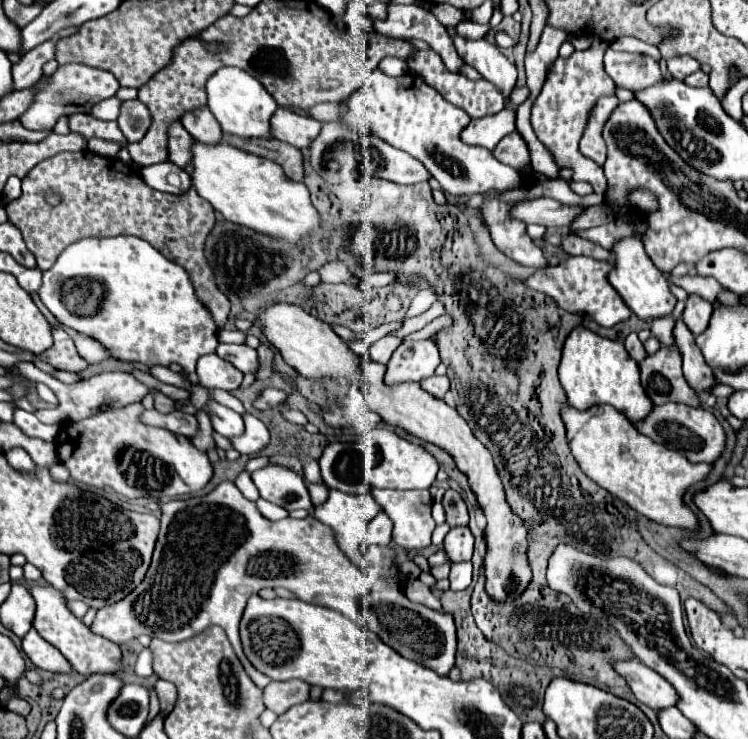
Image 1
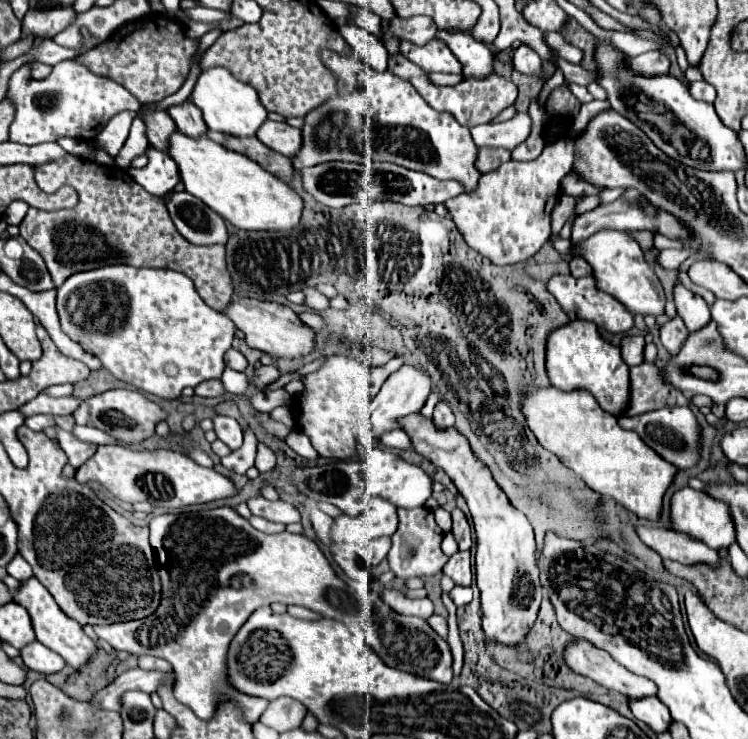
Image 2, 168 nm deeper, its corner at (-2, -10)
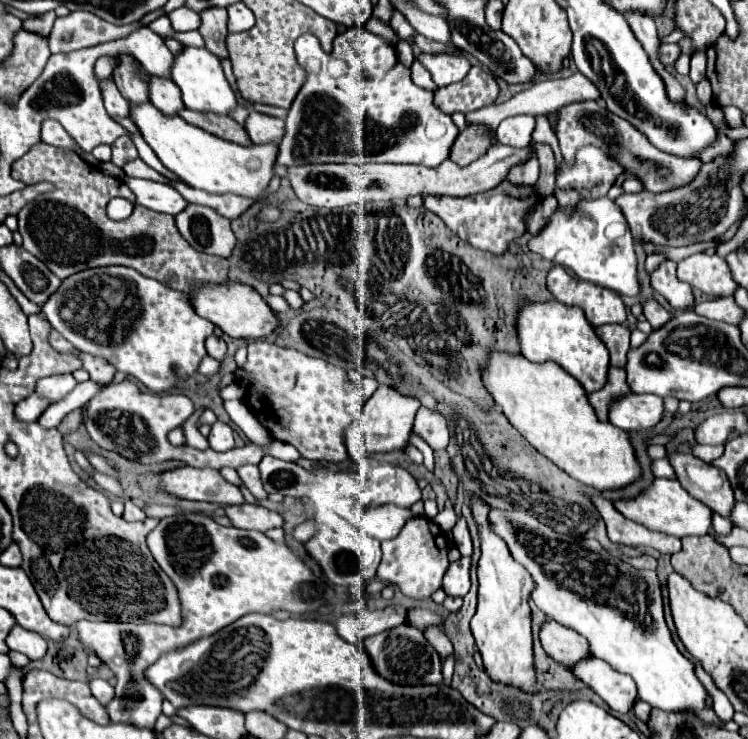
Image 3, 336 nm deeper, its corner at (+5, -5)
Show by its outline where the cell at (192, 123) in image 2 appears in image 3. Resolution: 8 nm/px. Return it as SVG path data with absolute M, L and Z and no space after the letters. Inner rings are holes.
M158 76L150 78L150 102L168 116L176 116L182 108L184 102L180 98L180 88L172 80L164 80Z

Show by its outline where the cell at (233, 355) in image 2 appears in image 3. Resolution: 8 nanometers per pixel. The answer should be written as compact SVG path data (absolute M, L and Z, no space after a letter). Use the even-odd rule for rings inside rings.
M210 336L210 338L206 340L206 350L208 350L208 354L210 354L212 358L224 360L224 356L226 356L226 342L224 342L222 338L218 338L218 336Z

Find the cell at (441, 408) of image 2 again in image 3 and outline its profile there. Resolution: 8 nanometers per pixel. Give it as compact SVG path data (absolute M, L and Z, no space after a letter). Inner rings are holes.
M420 406L414 420L414 432L420 434L434 450L444 450L448 446L448 424L442 414Z

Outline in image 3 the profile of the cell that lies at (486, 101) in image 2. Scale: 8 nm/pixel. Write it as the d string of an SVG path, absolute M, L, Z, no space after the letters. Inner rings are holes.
M472 66L468 76L462 82L454 82L452 86L436 88L434 102L444 114L454 112L474 112L484 106L490 106L500 94L496 78L482 70L480 66Z

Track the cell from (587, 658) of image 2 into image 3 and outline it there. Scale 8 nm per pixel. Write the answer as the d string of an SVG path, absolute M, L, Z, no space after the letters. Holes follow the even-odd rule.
M550 620L542 626L540 630L540 642L542 642L542 648L546 650L546 654L570 668L570 666L576 666L576 662L582 662L584 658L590 658L592 654L588 652L588 642L584 636L580 636L578 632Z

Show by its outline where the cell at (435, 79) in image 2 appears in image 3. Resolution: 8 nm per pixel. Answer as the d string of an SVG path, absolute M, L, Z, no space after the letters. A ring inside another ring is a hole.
M418 60L412 64L412 80L414 80L416 86L420 86L420 88L424 88L424 90L436 90L436 88L438 88L438 86L432 82L430 72L428 72Z

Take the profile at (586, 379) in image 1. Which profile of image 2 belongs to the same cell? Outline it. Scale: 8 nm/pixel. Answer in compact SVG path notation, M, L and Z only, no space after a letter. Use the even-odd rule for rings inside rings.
M571 321L565 327L557 327L547 335L547 377L559 389L587 389L595 401L619 417L627 407L629 395L629 367L619 355L619 347L605 341L597 325L591 321Z

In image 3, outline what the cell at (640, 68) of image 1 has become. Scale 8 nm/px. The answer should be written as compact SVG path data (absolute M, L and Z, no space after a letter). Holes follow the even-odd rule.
M660 44L660 62L664 66L674 64L678 54L680 54L680 46L678 44Z

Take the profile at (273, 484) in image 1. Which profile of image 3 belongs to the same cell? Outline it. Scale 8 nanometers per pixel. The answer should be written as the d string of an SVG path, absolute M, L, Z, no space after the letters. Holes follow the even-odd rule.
M240 504L240 506L228 506L226 508L228 518L236 528L246 530L260 530L266 532L270 528L278 528L284 524L282 516L274 510L268 510L260 504Z

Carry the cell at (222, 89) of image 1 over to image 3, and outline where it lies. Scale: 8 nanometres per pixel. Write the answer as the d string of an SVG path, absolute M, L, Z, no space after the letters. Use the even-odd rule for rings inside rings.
M186 46L178 56L174 56L172 66L172 80L182 90L182 100L188 110L206 112L206 114L228 114L238 106L236 94L228 84L220 60L208 52L206 48L190 48Z

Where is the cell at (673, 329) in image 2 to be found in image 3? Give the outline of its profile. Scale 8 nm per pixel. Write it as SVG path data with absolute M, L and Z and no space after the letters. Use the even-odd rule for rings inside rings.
M650 300L650 302L644 304L644 316L652 324L654 330L664 326L668 320L672 320L672 312L666 310L662 304L658 304L656 300Z

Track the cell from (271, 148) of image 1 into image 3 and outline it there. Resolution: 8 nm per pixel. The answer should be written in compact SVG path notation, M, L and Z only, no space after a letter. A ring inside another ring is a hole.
M188 108L180 110L178 114L180 118L184 118L188 124L194 124L222 140L228 140L228 142L236 142L240 146L250 146L250 138L244 130L244 126L240 126L238 122L234 122L230 116L216 116L216 114L196 114Z

